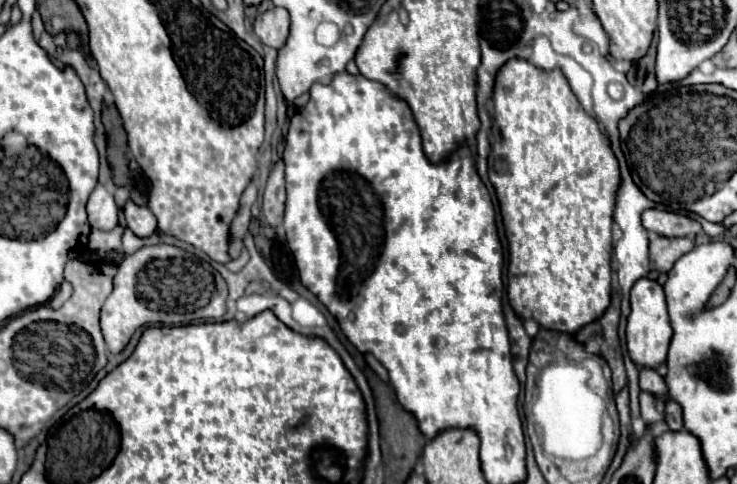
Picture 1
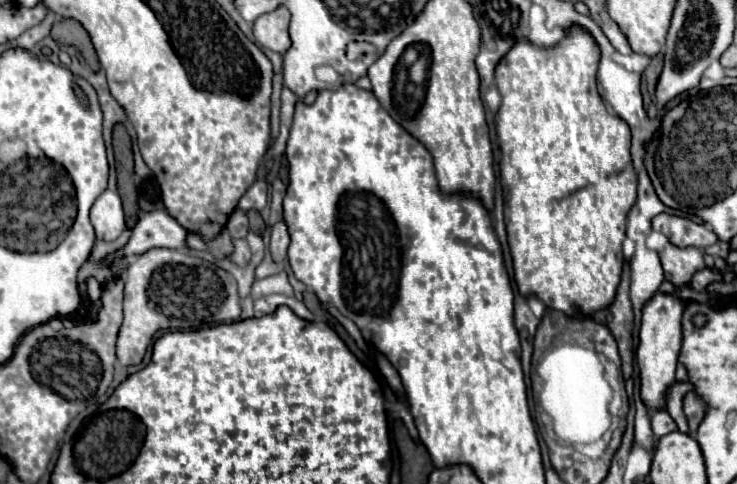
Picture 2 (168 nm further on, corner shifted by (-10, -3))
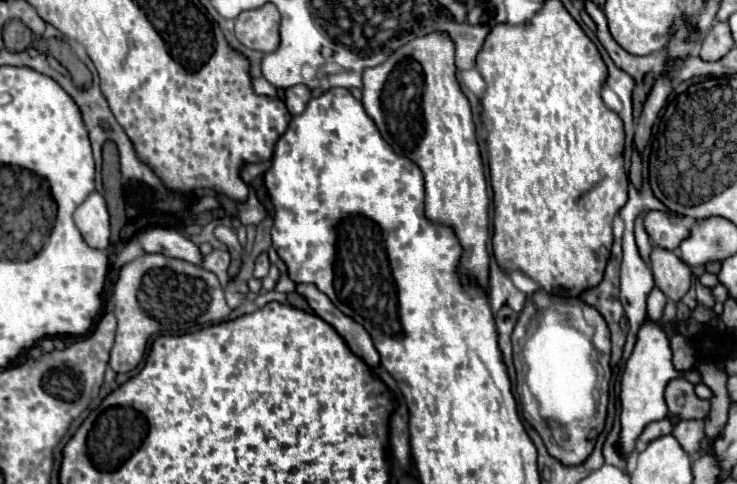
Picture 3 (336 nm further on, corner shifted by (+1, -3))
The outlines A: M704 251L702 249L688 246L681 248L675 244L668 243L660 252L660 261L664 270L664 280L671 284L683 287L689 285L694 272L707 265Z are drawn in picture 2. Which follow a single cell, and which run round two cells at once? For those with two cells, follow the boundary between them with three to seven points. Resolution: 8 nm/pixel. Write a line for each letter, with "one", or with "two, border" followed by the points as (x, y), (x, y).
A: one

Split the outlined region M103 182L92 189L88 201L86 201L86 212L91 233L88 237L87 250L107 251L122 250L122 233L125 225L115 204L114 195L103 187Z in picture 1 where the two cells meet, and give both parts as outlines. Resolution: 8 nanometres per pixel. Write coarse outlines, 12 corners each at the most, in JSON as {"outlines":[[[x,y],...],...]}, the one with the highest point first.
{"outlines":[[[100,182],[86,201],[92,229],[112,231],[122,217]],[[123,223],[112,231],[92,229],[87,250],[122,250]]]}

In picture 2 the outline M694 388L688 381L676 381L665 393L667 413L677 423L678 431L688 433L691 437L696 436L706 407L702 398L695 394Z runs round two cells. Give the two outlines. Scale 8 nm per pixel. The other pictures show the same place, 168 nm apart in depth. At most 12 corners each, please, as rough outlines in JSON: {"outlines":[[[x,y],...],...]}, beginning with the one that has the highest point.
{"outlines":[[[676,381],[667,388],[667,413],[677,423],[678,431],[688,433],[683,398],[695,386]],[[694,391],[683,398],[688,434],[696,436],[705,402]]]}

